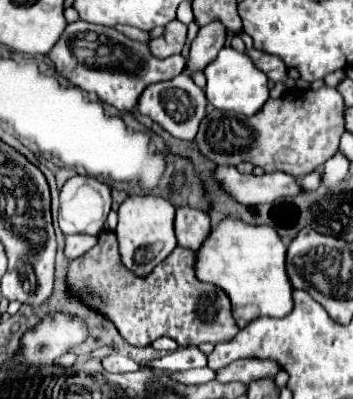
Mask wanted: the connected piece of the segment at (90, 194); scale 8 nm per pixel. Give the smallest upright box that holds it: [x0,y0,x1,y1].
[58,175,112,235]

